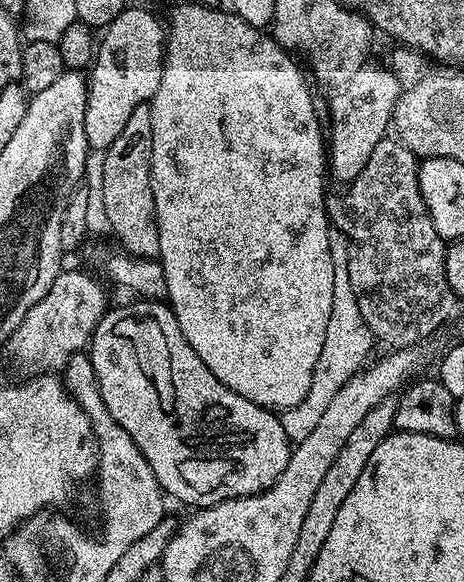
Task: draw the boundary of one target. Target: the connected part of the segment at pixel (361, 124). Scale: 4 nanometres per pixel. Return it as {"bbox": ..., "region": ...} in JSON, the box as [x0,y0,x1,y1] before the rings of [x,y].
{"bbox":[325,62,401,186],"region":[[[374,62],[364,64],[345,86],[334,89],[331,96],[331,132],[329,128],[329,147],[325,156],[329,161],[329,176],[340,186],[352,184],[365,170],[365,162],[369,162],[369,154],[388,135],[392,127],[391,115],[395,103],[399,100],[401,84],[394,75],[379,72]]]}

